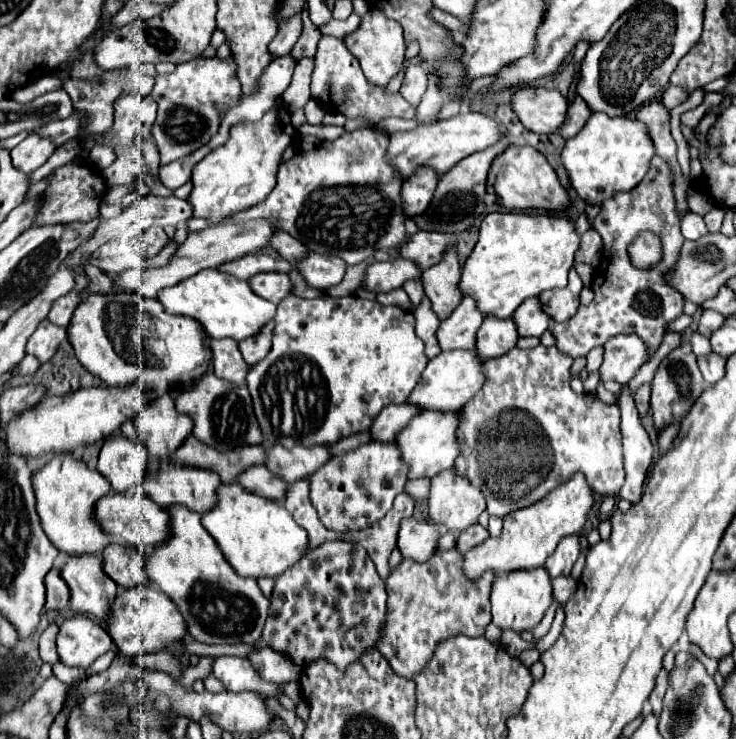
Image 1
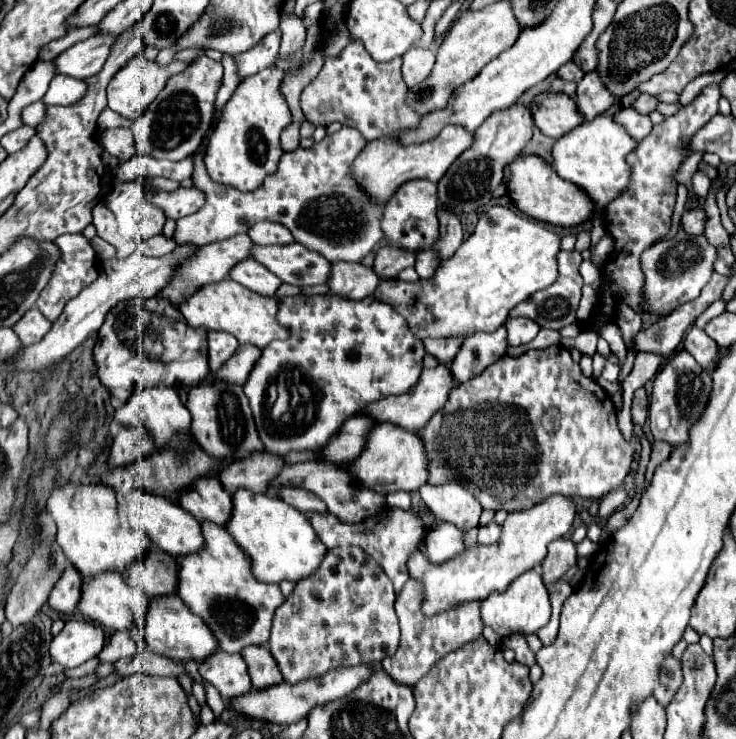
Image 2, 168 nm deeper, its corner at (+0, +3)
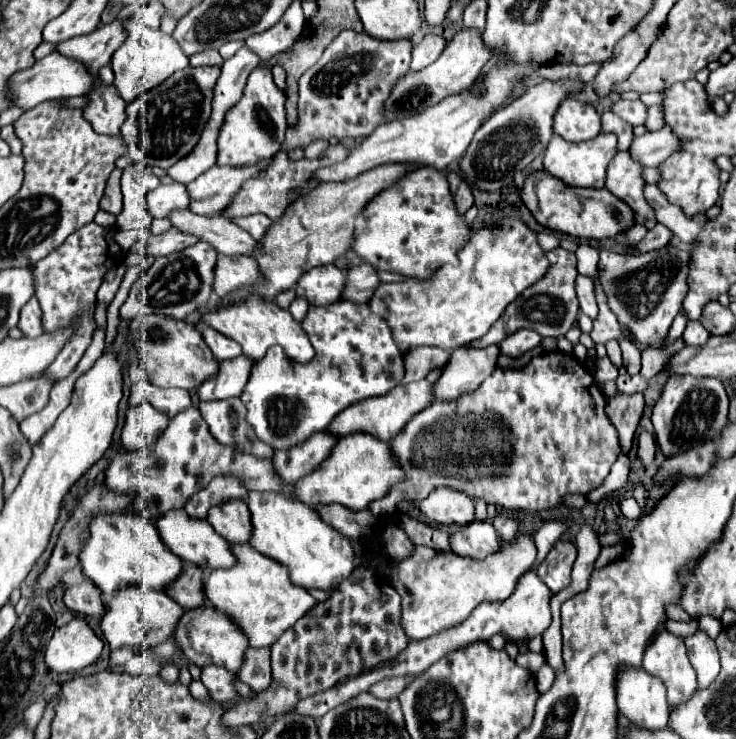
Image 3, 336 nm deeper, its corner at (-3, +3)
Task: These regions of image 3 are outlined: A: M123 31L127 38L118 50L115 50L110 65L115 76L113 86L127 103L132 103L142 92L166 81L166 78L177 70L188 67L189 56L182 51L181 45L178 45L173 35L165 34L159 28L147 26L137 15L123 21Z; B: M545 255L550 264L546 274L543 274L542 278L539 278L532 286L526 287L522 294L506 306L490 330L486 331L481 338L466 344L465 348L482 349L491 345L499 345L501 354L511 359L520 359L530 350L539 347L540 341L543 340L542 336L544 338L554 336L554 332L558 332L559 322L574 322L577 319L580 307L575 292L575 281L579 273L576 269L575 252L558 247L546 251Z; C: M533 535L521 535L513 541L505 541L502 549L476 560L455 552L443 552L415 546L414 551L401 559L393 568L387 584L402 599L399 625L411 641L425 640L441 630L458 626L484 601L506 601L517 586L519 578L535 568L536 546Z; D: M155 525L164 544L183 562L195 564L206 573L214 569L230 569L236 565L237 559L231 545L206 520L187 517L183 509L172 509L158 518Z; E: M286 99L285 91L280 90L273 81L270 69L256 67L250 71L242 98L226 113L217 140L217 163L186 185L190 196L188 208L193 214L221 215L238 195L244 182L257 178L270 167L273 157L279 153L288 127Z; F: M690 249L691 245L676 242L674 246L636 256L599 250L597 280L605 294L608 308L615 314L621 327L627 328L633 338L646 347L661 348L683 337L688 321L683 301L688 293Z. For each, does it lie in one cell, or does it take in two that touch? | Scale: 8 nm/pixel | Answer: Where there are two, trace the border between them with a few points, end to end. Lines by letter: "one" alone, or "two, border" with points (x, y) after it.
A: one
B: two, border (541, 337), (536, 332), (523, 328), (507, 336), (498, 344)
C: one
D: one
E: two, border (272, 158), (265, 157), (246, 165), (223, 165), (217, 163)
F: two, border (682, 309), (672, 320), (664, 341), (665, 344)

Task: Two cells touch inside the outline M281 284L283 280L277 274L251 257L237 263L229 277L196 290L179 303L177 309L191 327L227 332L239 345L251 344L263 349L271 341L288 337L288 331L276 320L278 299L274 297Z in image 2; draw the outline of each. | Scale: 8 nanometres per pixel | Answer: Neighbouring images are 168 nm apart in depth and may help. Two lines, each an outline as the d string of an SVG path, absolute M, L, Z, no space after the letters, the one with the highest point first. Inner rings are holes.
M252 257L237 263L237 266L229 273L229 278L267 297L275 297L277 289L283 284L283 280L278 278L277 274L257 260L253 260Z
M229 277L199 288L179 303L177 309L191 327L227 332L239 345L251 344L263 349L271 341L288 337L288 331L276 320L278 299L257 294Z

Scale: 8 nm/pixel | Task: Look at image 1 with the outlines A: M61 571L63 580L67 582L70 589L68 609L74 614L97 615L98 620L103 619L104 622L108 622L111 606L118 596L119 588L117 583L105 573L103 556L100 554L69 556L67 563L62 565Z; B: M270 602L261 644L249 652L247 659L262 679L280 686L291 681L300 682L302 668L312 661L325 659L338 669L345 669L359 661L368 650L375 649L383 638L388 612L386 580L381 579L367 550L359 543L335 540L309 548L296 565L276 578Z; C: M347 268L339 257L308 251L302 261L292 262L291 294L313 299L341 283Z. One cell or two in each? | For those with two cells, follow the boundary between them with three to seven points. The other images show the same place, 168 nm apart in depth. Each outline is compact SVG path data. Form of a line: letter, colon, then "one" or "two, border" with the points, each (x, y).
A: one
B: two, border (260, 644), (270, 646), (301, 668)
C: two, border (292, 270), (294, 269), (310, 286), (322, 291)

